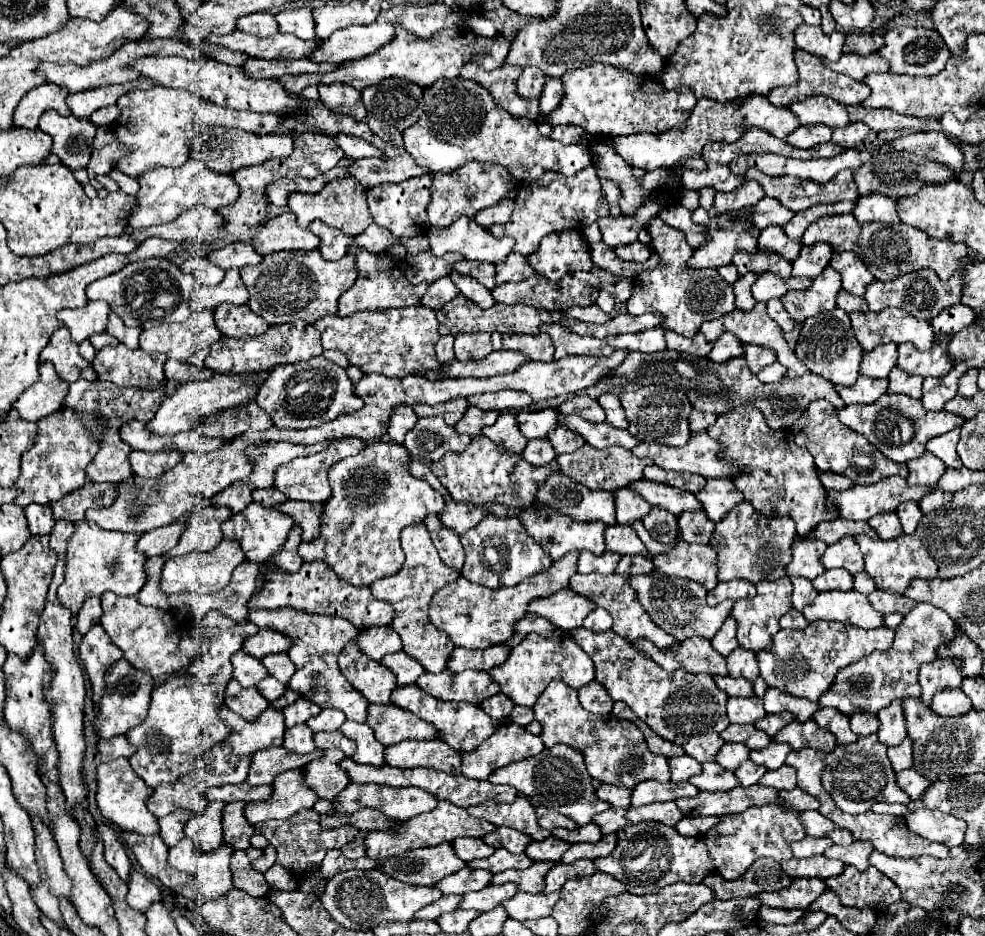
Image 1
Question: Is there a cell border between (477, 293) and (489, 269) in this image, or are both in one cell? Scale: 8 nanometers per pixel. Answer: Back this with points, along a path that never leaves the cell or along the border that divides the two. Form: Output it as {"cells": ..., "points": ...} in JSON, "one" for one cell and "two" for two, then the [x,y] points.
{"cells":"two","points":[[454,269],[465,276],[471,276],[471,278],[474,278],[491,291]]}

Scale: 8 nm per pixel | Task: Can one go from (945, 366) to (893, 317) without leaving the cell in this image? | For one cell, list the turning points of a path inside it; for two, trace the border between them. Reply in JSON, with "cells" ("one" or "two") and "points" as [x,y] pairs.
{"cells":"two","points":[[898,345],[911,342],[911,344],[915,345],[915,348],[927,351],[929,348],[932,348],[936,335]]}

